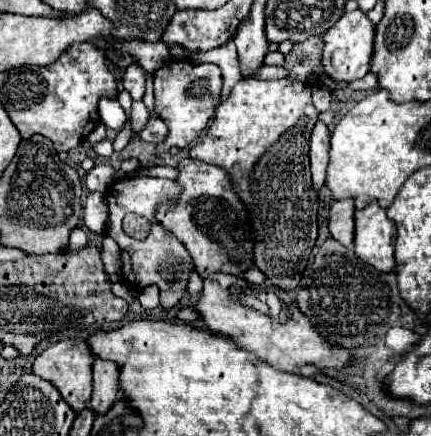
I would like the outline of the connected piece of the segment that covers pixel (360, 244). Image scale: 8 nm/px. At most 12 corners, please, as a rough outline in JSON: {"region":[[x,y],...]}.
{"region":[[370,202],[356,212],[354,248],[380,272],[394,264],[396,224]]}

